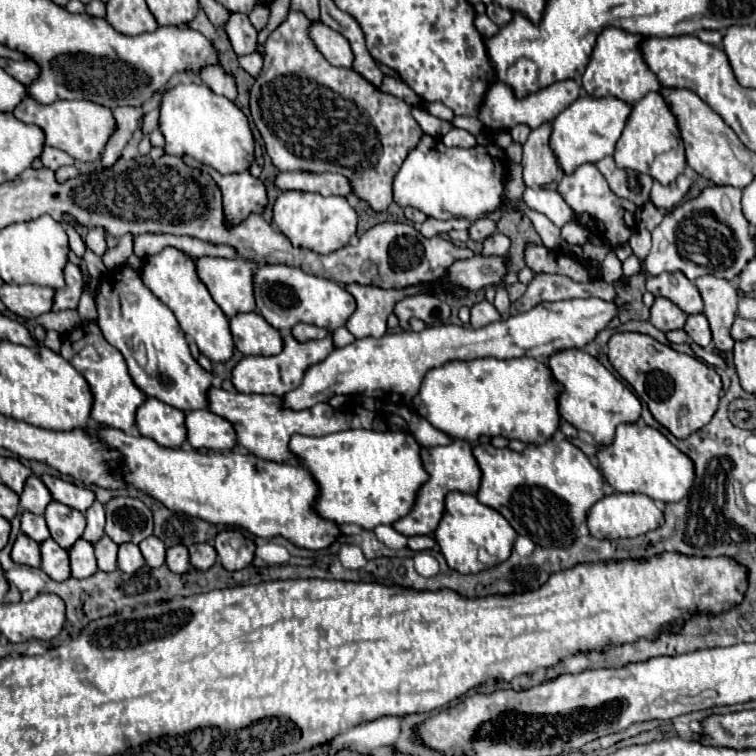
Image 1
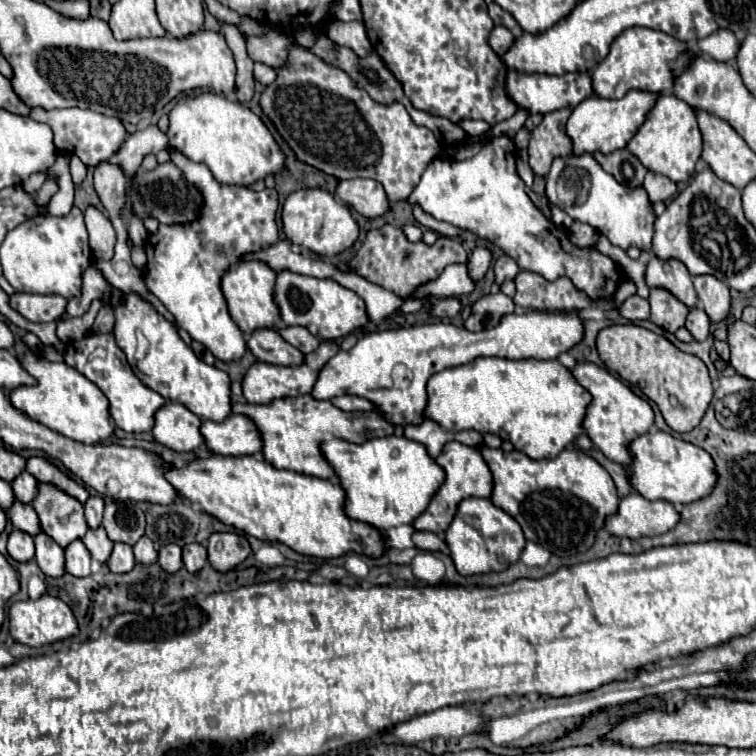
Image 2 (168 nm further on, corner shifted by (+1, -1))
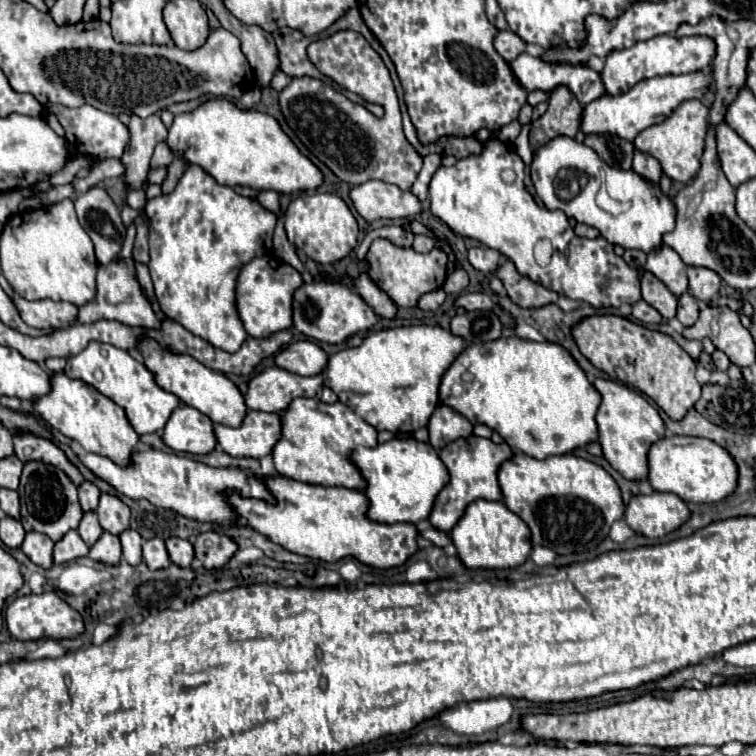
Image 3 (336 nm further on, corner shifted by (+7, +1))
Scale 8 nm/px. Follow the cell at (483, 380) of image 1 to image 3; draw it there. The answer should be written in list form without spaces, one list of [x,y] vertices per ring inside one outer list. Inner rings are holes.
[[[504,334],[494,342],[472,344],[446,368],[438,394],[442,404],[462,414],[470,424],[486,424],[490,430],[496,430],[510,448],[520,450],[536,460],[566,454],[596,440],[594,414],[600,404],[600,394],[588,382],[576,360],[558,344],[532,342],[516,338],[514,334]],[[458,382],[462,386],[460,396],[452,394],[452,386]]]

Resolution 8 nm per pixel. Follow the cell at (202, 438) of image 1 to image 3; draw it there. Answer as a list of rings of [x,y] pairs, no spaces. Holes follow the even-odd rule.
[[[248,410],[238,428],[216,424],[214,436],[218,446],[234,458],[262,458],[270,454],[274,440],[278,440],[278,428],[280,424],[276,414]]]

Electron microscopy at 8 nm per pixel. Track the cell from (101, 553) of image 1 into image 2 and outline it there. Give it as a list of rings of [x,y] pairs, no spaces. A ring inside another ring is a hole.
[[[98,526],[96,530],[88,530],[86,536],[82,538],[82,542],[86,544],[86,548],[90,550],[92,558],[96,558],[98,562],[106,562],[110,558],[112,552],[112,540],[104,534],[104,528]]]

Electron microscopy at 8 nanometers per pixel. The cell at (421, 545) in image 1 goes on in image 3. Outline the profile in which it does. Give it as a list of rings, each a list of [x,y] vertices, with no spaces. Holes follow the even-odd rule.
[[[428,528],[428,530],[420,532],[420,536],[422,536],[422,538],[426,538],[426,540],[430,540],[432,544],[436,544],[438,548],[444,548],[444,546],[448,546],[448,544],[452,542],[452,540],[450,540],[450,536],[448,536],[446,532],[436,530],[436,528]]]

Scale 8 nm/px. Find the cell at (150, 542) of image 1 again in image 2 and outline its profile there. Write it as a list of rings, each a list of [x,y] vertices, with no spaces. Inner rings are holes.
[[[142,536],[132,548],[134,548],[134,558],[140,564],[154,564],[158,560],[158,552],[154,550],[154,544],[148,536]]]

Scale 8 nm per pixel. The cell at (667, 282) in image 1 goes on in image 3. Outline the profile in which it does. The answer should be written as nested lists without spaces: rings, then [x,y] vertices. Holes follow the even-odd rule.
[[[662,244],[652,252],[648,252],[644,268],[652,272],[656,278],[660,278],[674,296],[682,296],[684,292],[688,292],[686,264],[670,246]]]

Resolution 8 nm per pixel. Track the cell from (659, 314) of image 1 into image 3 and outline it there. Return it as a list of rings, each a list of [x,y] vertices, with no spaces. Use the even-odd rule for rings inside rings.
[[[644,272],[642,276],[642,298],[656,308],[664,320],[672,320],[676,316],[678,298],[650,272]]]

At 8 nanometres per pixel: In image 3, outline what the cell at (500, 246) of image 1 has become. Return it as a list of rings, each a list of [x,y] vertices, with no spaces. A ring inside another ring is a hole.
[[[456,268],[444,282],[444,290],[450,294],[460,294],[468,286],[468,272],[464,268]]]

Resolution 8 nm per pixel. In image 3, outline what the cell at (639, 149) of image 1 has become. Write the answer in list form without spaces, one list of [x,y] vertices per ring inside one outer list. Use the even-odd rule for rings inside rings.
[[[684,100],[664,122],[648,126],[634,138],[634,148],[642,154],[654,156],[662,172],[676,182],[688,182],[698,172],[704,138],[706,138],[706,118],[708,118],[708,106],[700,100]]]

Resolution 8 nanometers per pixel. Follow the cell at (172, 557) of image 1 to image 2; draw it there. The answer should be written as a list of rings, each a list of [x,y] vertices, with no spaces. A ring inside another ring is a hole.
[[[168,544],[162,546],[158,550],[158,564],[166,570],[166,572],[178,572],[182,568],[182,550],[176,544]]]

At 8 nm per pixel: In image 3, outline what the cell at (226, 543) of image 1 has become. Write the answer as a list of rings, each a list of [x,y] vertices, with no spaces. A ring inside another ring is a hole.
[[[208,530],[196,538],[194,550],[196,550],[196,558],[204,564],[204,568],[212,570],[226,566],[228,560],[236,554],[238,544],[220,532]]]

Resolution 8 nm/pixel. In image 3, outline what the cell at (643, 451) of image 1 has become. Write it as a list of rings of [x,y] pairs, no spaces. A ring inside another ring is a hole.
[[[666,436],[654,442],[648,450],[648,482],[654,492],[672,492],[684,502],[718,502],[734,492],[738,470],[730,454],[706,438]]]

